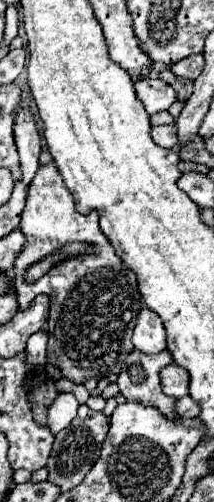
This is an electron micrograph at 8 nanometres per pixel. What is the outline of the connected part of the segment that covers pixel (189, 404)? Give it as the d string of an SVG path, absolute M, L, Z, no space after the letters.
M186 396L176 404L176 412L182 418L196 418L198 416L198 404L190 396Z

